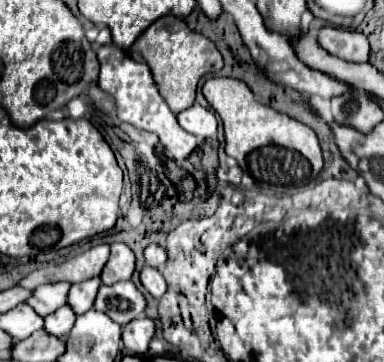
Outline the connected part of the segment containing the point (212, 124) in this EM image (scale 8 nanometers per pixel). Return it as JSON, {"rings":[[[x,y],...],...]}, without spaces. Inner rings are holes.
{"rings":[[[193,104],[191,108],[179,112],[177,120],[179,120],[183,130],[191,132],[199,140],[211,138],[217,132],[217,118],[215,118],[215,114],[211,110],[207,110],[207,108],[203,108],[203,106],[199,106],[199,104]]]}

